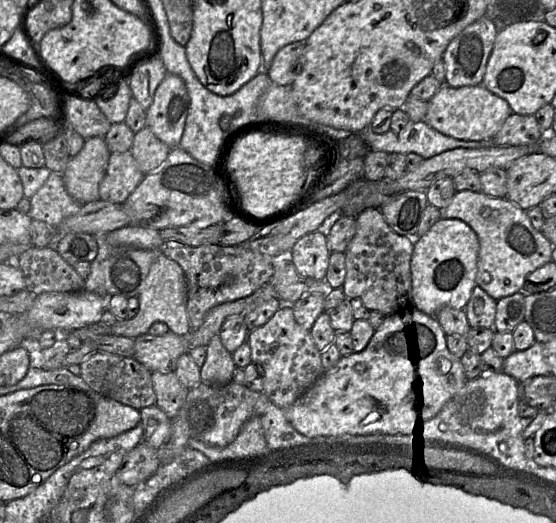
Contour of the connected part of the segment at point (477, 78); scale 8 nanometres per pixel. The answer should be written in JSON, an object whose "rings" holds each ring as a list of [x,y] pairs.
{"rings":[[[484,16],[467,26],[456,36],[449,43],[442,58],[446,67],[445,84],[454,88],[482,84],[486,65],[493,50],[498,31],[499,28],[494,21]]]}

